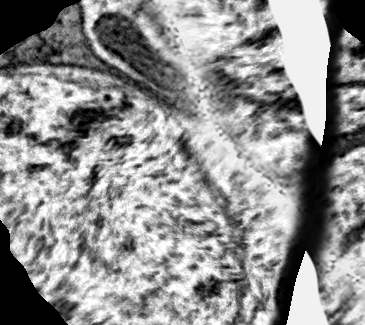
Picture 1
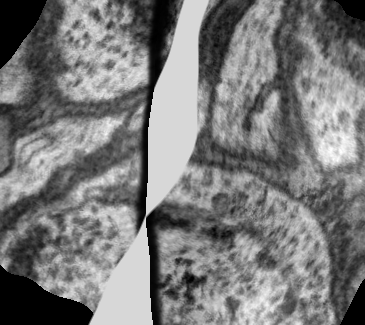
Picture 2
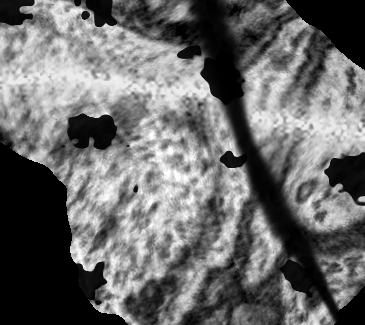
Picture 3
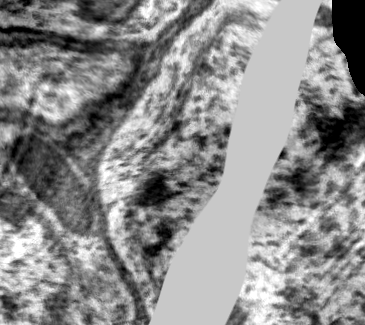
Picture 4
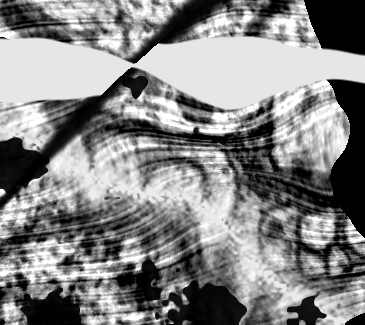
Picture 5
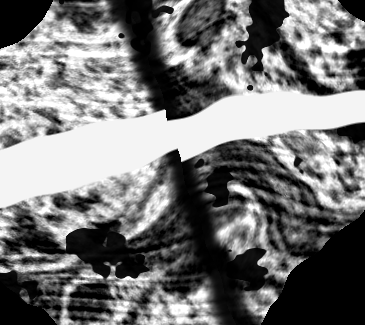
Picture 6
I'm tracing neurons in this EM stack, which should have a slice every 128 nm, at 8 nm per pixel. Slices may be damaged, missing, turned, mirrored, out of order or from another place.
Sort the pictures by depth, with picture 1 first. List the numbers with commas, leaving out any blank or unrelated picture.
1, 6, 4, 3, 2, 5

